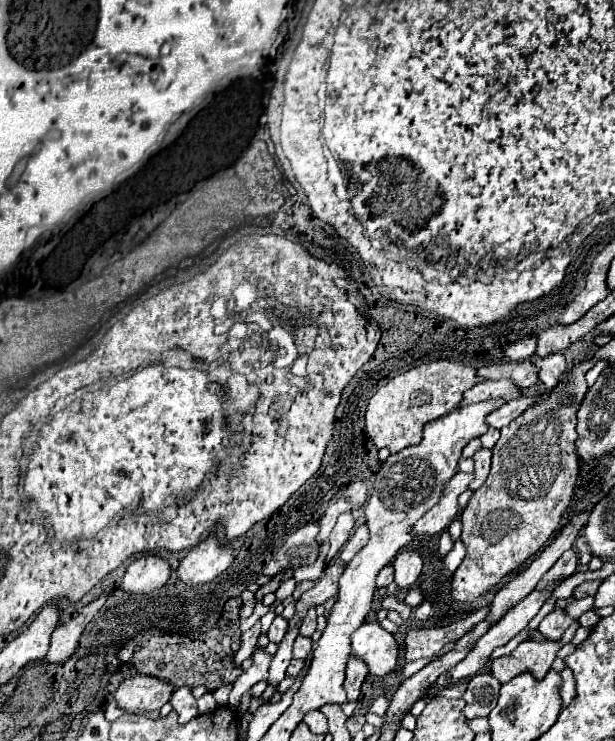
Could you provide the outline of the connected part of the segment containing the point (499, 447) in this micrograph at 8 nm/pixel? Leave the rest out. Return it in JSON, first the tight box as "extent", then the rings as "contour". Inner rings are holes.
{"extent":[451,358,593,604],"contour":[[[593,358],[575,362],[575,366],[561,376],[557,390],[543,404],[529,408],[501,430],[501,438],[493,448],[491,472],[461,512],[461,542],[465,544],[467,554],[451,578],[451,598],[455,602],[469,604],[481,598],[507,574],[535,556],[559,528],[559,522],[571,504],[579,472],[579,458],[573,444],[577,438],[575,412],[579,406],[575,406],[577,400],[563,406],[559,402],[559,392],[563,384],[573,378],[569,390],[581,392],[583,400],[583,394],[587,392],[585,372],[593,368],[593,364]],[[503,478],[515,478],[515,496],[505,486]]]}

